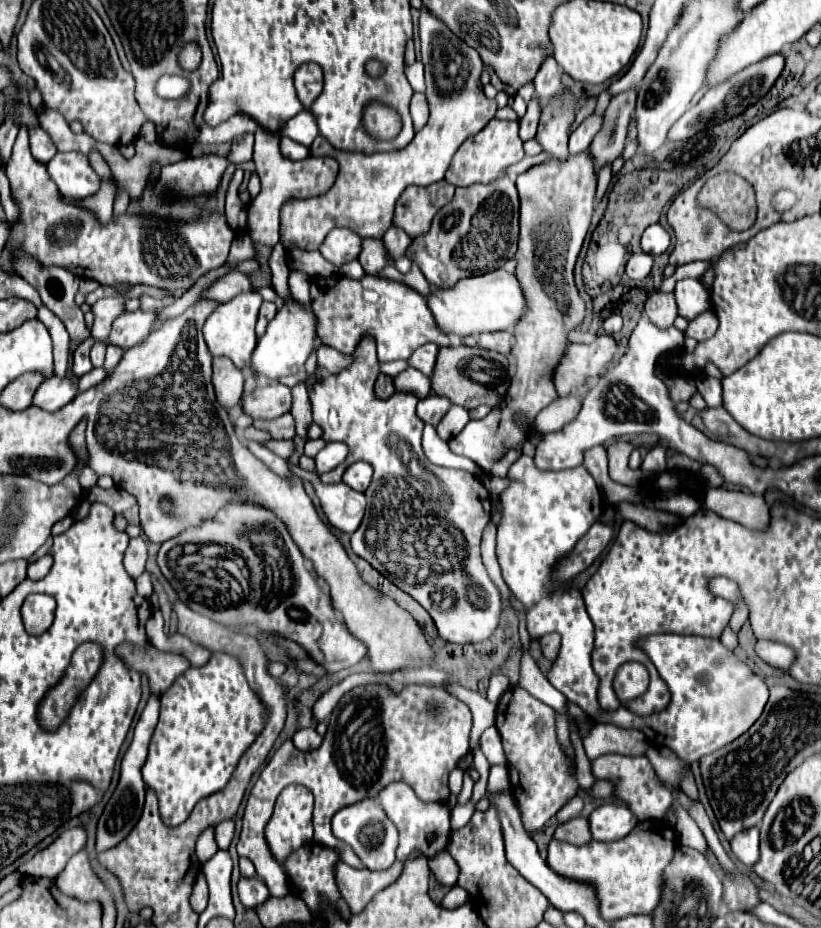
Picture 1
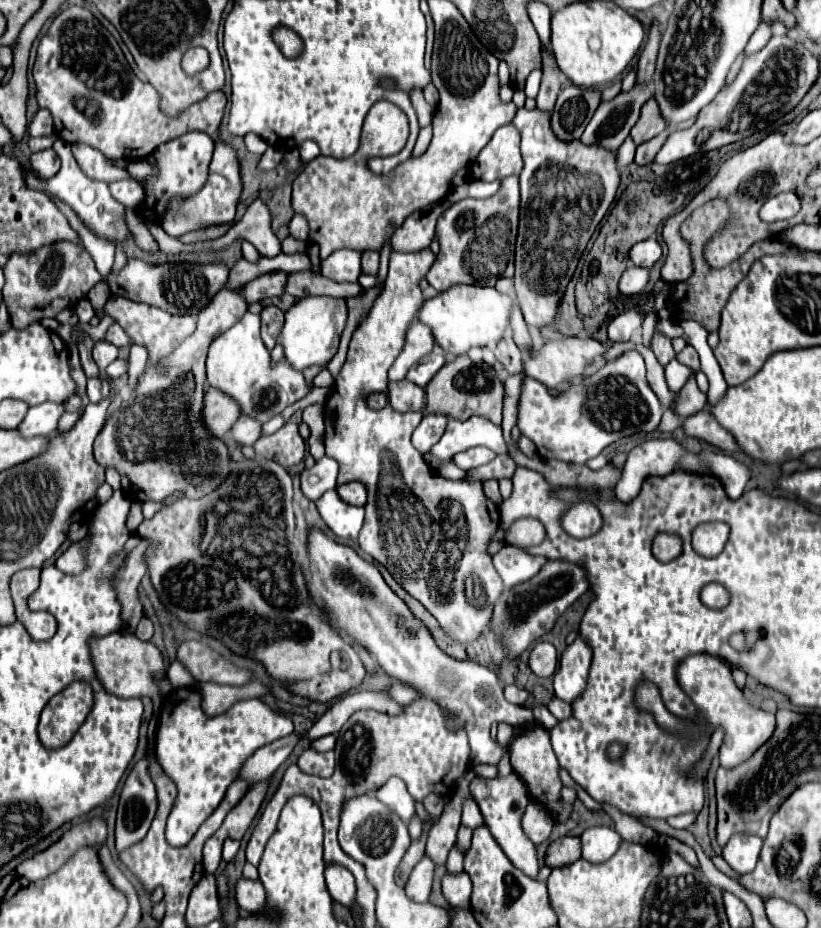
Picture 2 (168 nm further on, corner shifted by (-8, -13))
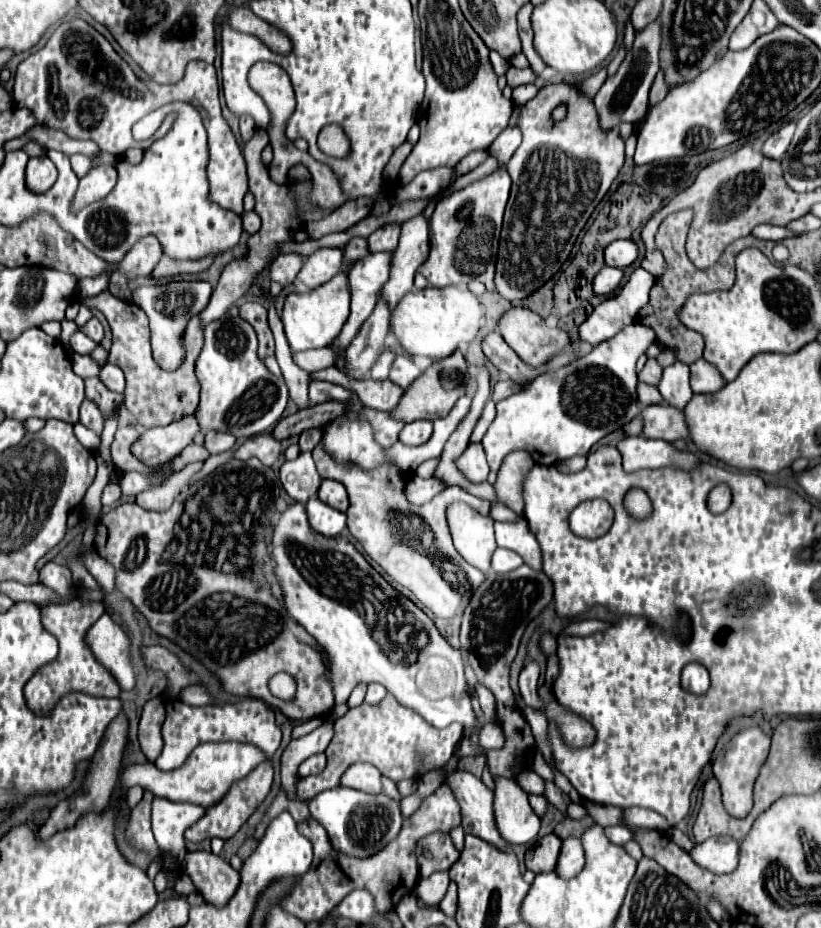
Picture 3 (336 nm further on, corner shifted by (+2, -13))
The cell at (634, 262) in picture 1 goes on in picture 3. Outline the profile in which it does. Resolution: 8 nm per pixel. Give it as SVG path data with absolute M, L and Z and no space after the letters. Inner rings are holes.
M605 265L605 267L601 267L601 271L593 279L593 291L597 295L611 295L619 287L621 279L623 279L623 271L621 269Z

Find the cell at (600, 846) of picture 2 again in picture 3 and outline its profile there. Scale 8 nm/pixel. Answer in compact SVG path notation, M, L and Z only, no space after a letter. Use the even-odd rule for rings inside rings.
M569 837L563 841L561 853L559 853L559 863L555 867L555 873L561 879L573 879L585 865L585 853L579 837Z

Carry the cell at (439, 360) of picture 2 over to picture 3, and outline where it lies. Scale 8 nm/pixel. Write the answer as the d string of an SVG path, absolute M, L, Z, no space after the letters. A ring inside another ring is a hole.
M397 355L395 363L391 365L391 373L389 379L399 385L399 387L409 387L417 377L421 375L421 371L417 369L417 365L413 363L413 359L409 355Z

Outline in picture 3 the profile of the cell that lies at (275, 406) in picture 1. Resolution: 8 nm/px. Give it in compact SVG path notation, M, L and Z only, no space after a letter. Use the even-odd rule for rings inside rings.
M207 431L205 433L205 443L203 447L211 453L211 455L217 455L217 453L223 453L227 449L233 447L233 435L229 433L219 433L219 431Z

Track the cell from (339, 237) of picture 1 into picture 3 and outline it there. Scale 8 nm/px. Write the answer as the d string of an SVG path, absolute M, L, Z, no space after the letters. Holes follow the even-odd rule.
M319 249L305 259L297 279L309 289L315 289L341 271L341 257L341 249Z

